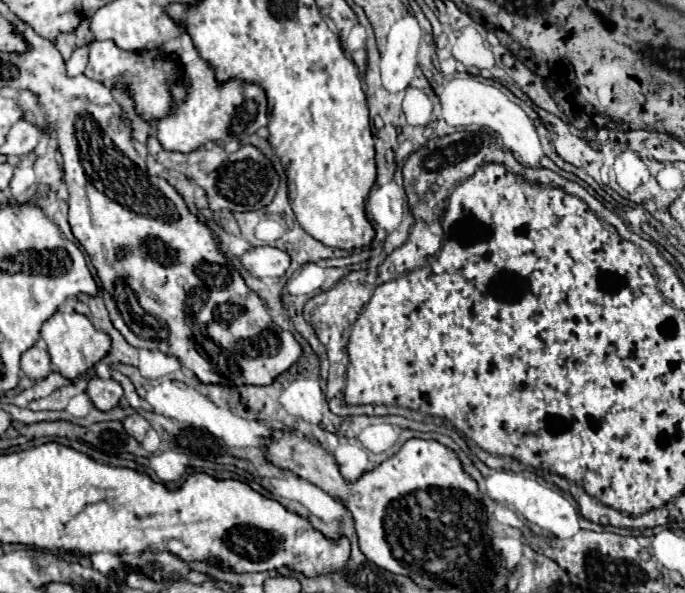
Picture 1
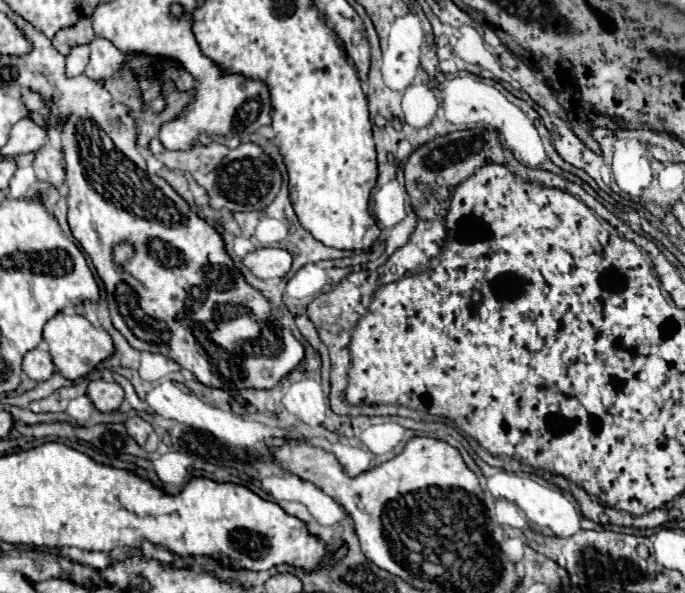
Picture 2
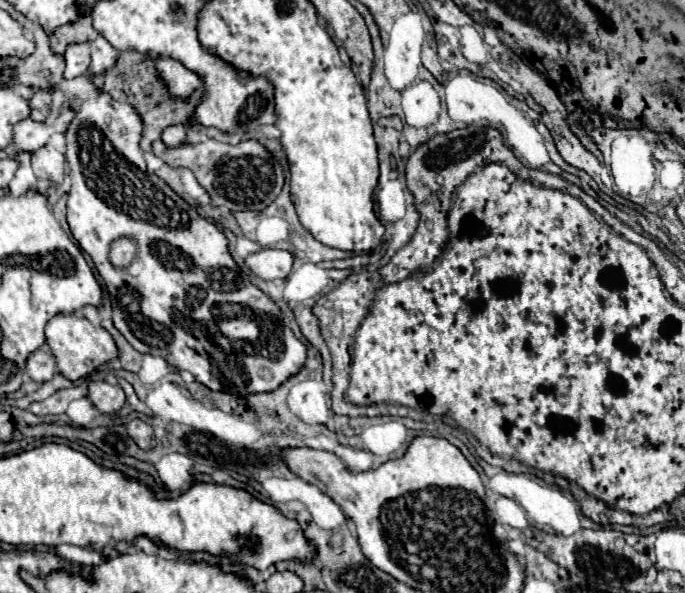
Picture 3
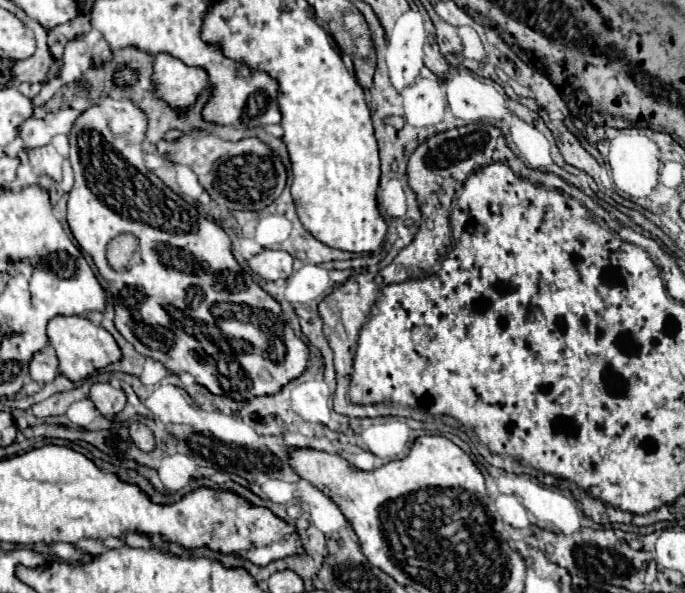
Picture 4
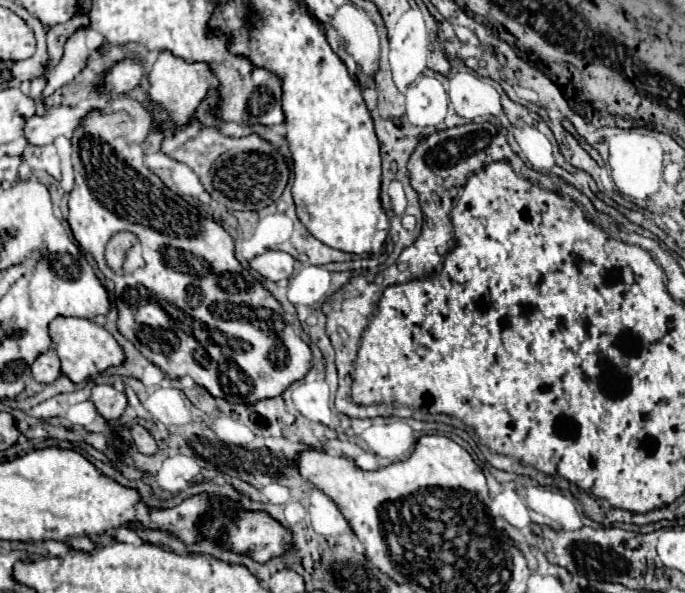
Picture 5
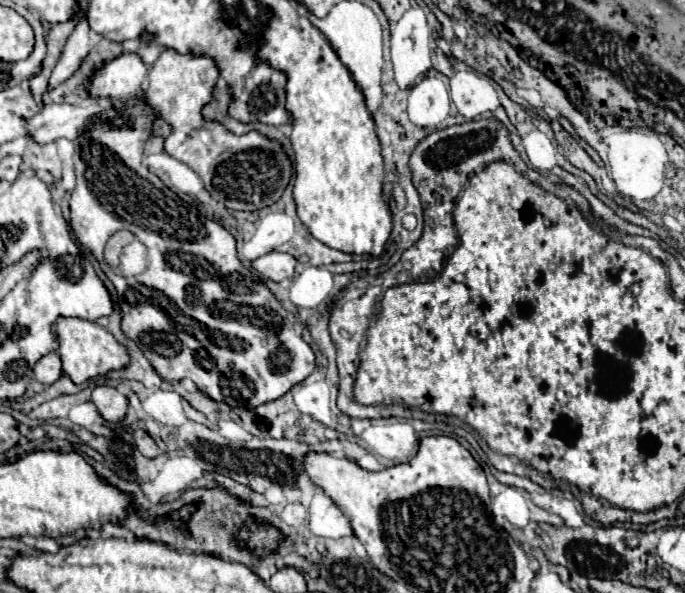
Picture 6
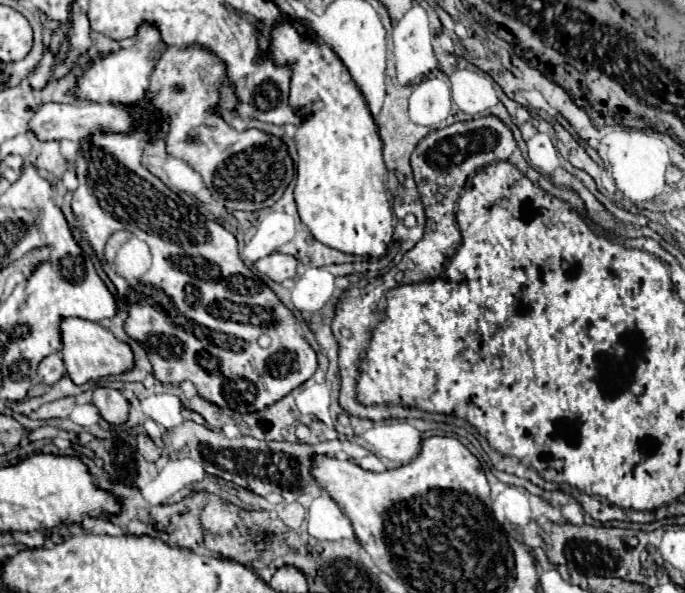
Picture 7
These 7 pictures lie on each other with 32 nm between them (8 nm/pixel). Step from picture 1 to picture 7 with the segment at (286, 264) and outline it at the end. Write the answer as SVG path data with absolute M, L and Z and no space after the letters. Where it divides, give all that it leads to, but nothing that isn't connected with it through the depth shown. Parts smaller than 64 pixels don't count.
M270 254L262 260L258 260L256 264L256 270L266 274L268 278L272 278L274 282L284 282L288 278L294 278L296 276L296 268L298 268L298 260L294 256L288 256L288 254Z

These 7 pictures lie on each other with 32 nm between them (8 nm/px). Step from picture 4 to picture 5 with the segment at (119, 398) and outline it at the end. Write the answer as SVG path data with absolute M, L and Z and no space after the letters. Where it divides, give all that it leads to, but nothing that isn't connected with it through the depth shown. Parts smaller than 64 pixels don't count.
M104 384L92 388L92 402L106 420L118 420L128 406L124 392L118 392L114 386Z

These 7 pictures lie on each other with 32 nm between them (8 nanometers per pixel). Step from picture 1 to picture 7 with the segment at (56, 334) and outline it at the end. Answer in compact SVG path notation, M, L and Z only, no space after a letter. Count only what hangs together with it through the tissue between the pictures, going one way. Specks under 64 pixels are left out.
M66 318L62 320L62 358L68 376L74 384L86 384L90 380L98 380L104 376L116 376L124 374L134 368L134 352L132 348L118 340L110 330L100 326L100 322L90 322L82 318Z

